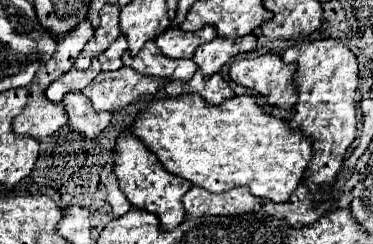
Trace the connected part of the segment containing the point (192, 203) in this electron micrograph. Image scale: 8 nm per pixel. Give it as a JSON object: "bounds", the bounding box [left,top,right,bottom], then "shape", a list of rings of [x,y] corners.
{"bounds":[184,186,262,218],"shape":[[[192,186],[184,198],[184,210],[198,218],[198,216],[210,216],[210,214],[244,214],[252,212],[262,200],[252,196],[248,188],[232,188],[222,194],[212,194],[208,190],[202,190],[198,186]]]}

